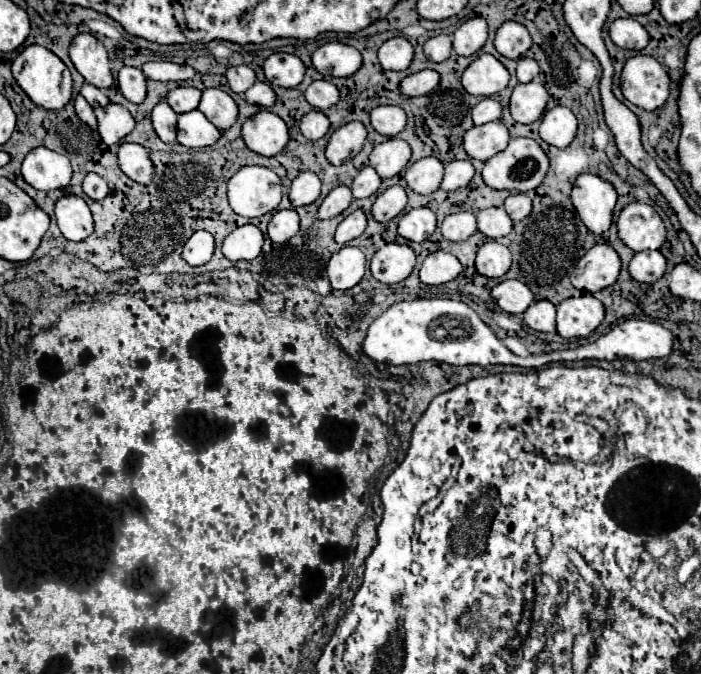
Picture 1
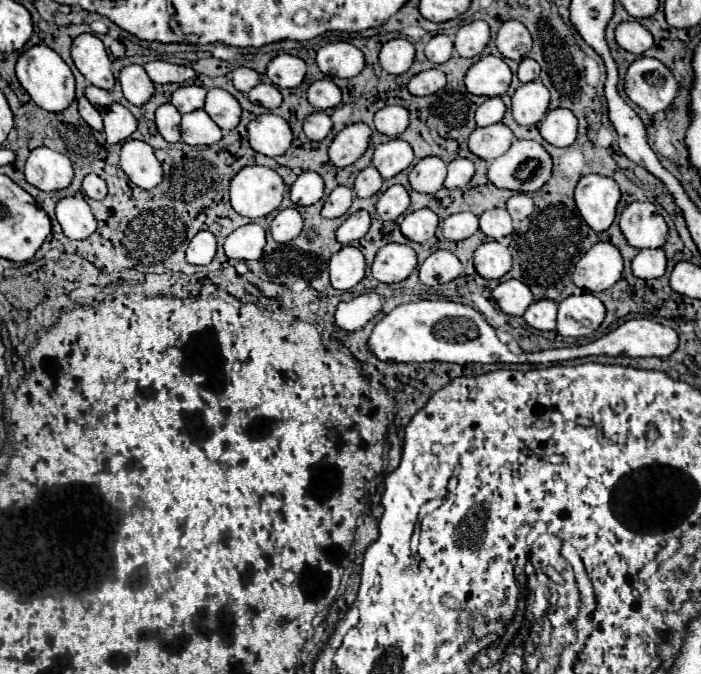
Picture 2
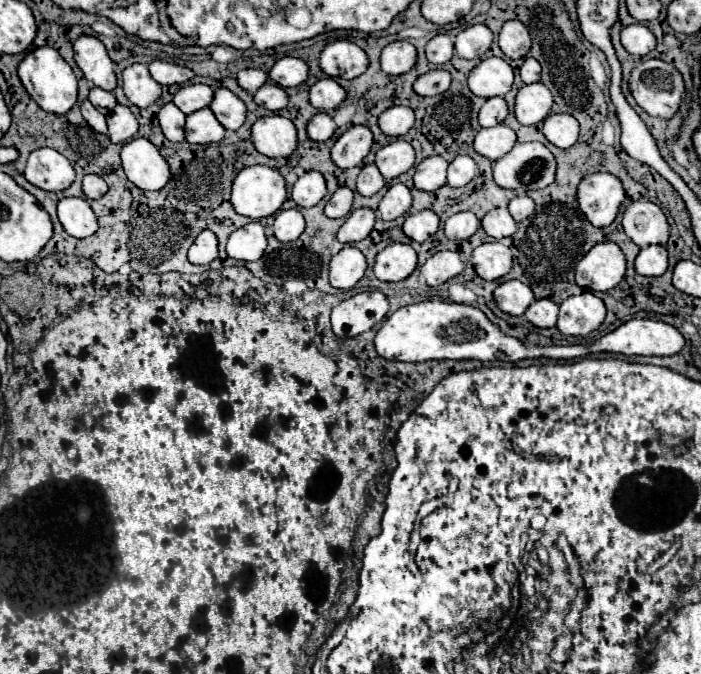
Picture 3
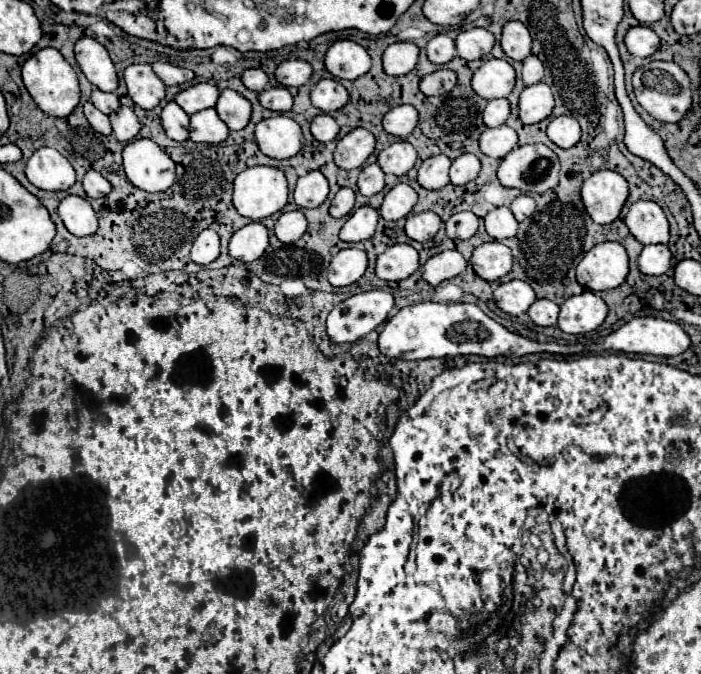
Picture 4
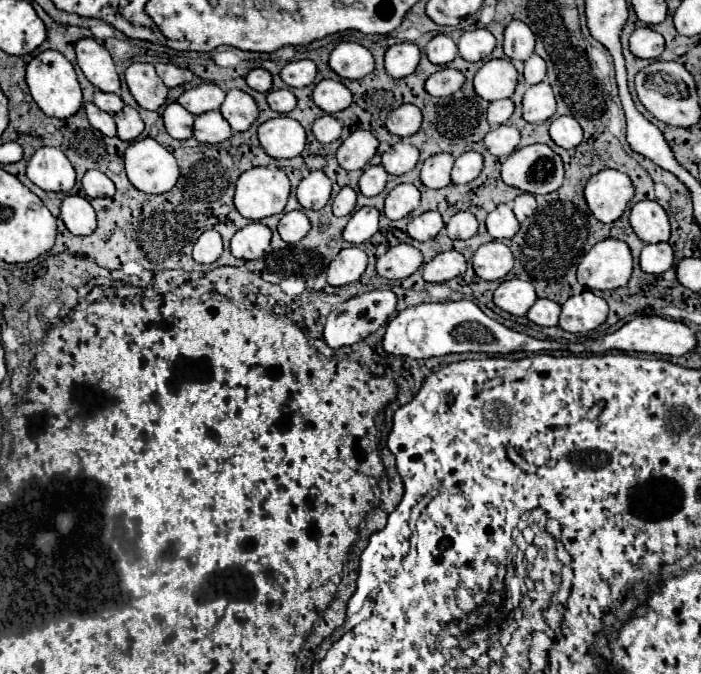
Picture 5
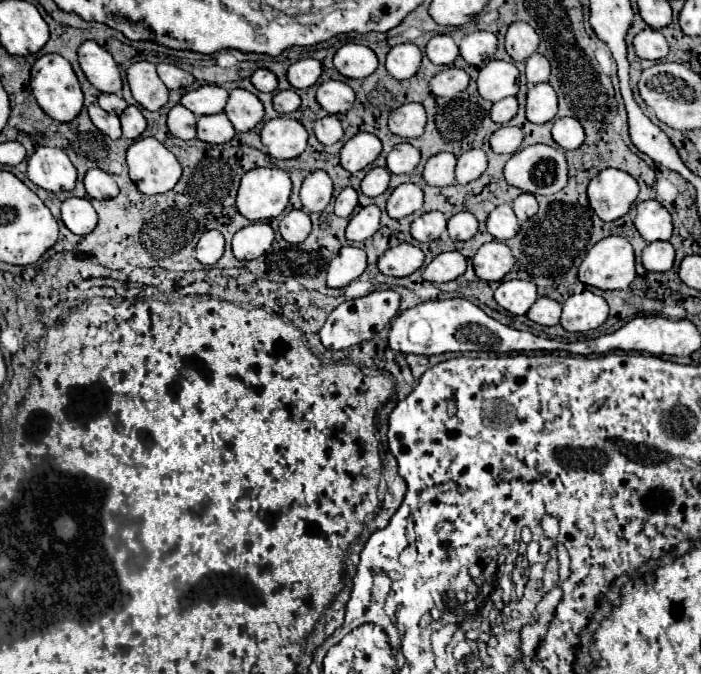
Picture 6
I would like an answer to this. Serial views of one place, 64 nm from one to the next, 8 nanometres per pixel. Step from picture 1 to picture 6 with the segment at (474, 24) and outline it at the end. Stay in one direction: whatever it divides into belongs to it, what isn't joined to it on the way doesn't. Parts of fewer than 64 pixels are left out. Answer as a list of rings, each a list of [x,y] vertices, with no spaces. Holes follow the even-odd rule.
[[[472,32],[462,38],[460,56],[472,66],[480,66],[492,60],[496,48],[498,48],[498,40],[492,32]]]

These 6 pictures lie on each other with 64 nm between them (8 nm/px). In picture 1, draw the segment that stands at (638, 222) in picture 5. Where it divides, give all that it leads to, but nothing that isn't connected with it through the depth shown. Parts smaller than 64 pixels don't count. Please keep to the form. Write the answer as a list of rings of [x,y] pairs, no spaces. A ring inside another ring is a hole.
[[[630,202],[616,222],[620,240],[634,252],[658,250],[666,242],[666,228],[650,204]]]

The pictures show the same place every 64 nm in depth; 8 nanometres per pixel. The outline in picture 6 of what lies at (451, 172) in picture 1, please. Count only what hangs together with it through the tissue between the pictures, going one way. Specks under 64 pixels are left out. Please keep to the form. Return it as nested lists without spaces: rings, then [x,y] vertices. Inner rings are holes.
[[[468,150],[458,158],[458,166],[456,166],[456,182],[458,184],[468,184],[476,178],[480,178],[488,168],[488,160],[486,160],[486,152],[484,150]]]

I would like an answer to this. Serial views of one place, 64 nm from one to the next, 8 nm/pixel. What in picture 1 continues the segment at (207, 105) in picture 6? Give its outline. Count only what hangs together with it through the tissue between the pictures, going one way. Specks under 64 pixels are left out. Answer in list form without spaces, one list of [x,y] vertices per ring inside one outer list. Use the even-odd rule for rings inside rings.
[[[178,86],[178,88],[174,88],[174,90],[168,94],[166,102],[172,106],[174,112],[184,114],[184,112],[190,112],[190,110],[196,110],[196,108],[198,108],[200,96],[202,96],[202,90],[198,90],[198,88]]]

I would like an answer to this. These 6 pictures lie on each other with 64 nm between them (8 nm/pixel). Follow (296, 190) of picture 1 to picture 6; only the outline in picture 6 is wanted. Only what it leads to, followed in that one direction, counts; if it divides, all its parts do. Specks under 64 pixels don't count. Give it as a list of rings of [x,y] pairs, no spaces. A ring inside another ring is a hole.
[[[324,170],[310,172],[300,188],[300,200],[306,212],[322,212],[332,198],[332,180]]]

